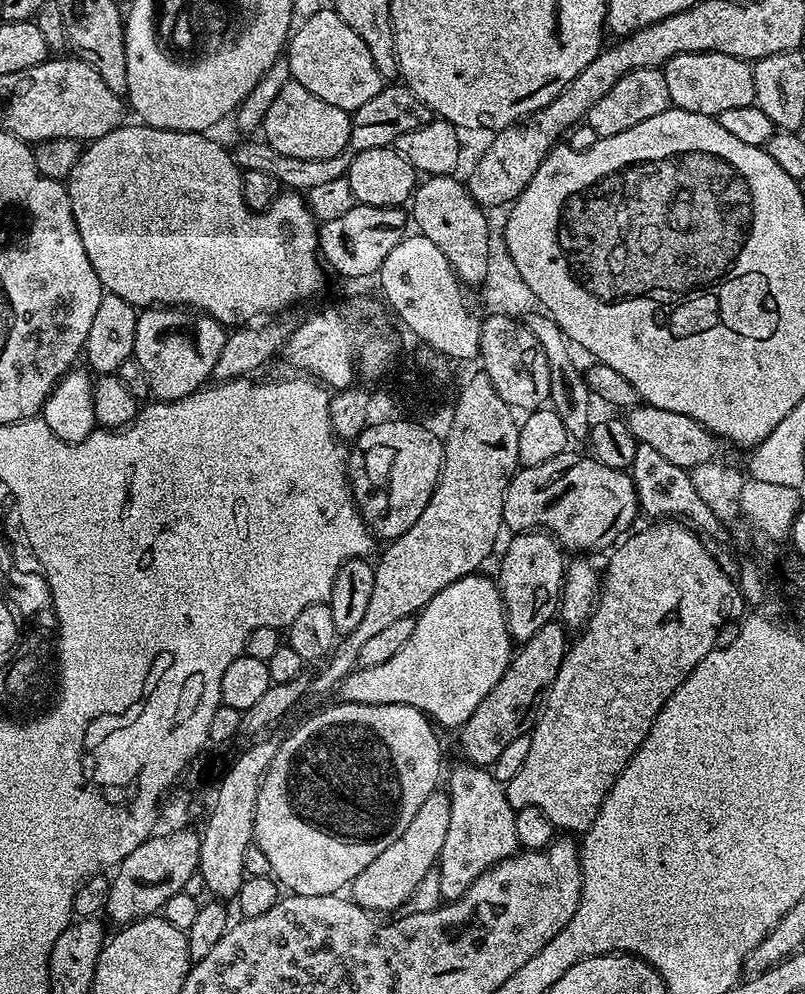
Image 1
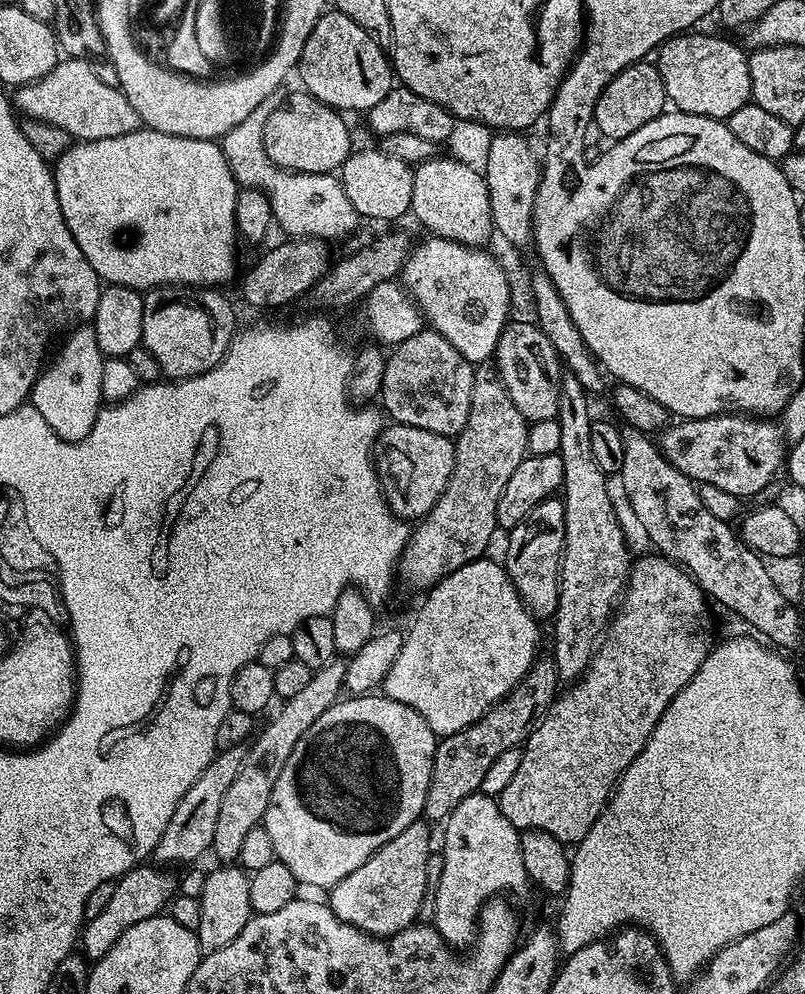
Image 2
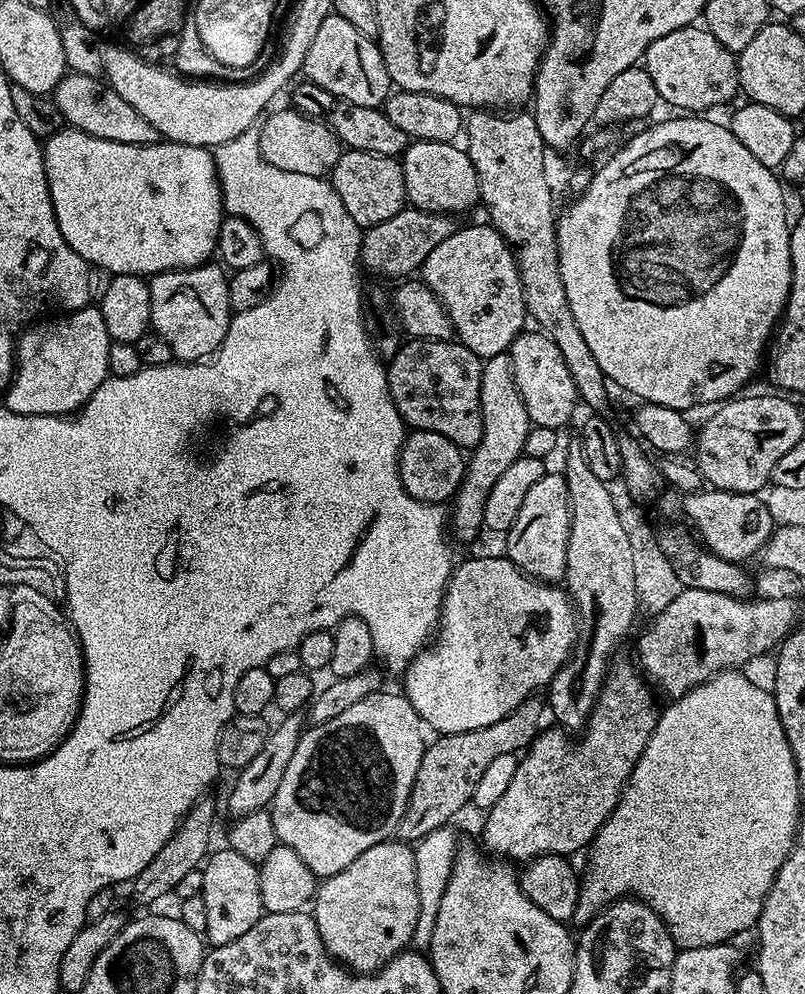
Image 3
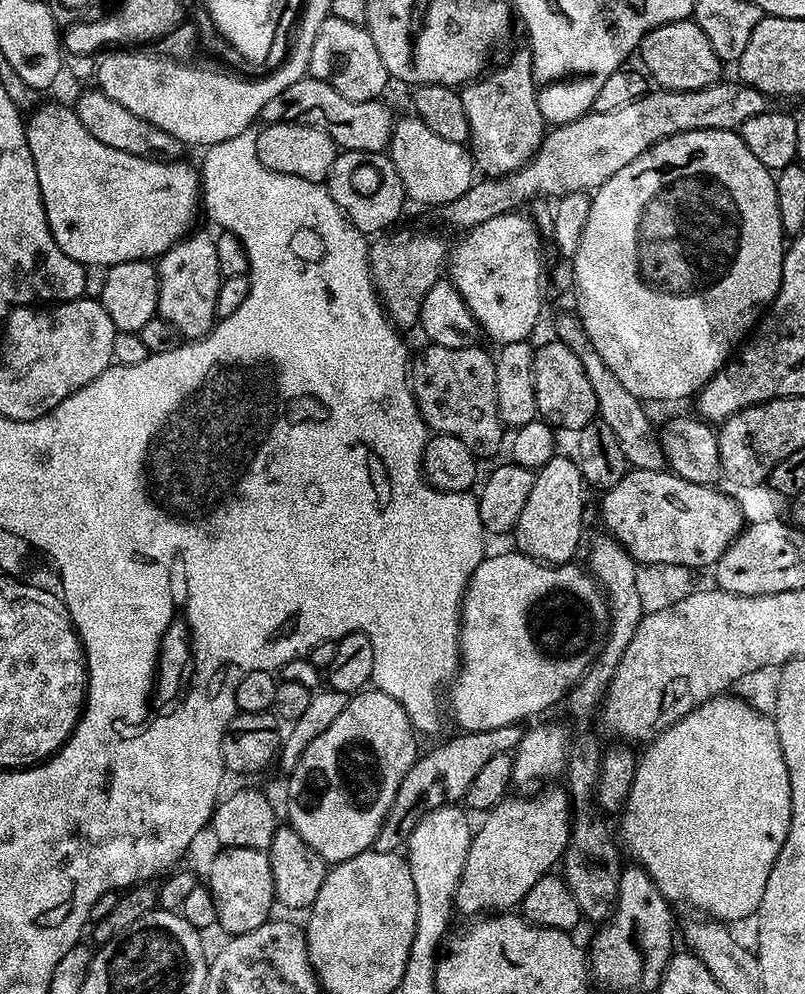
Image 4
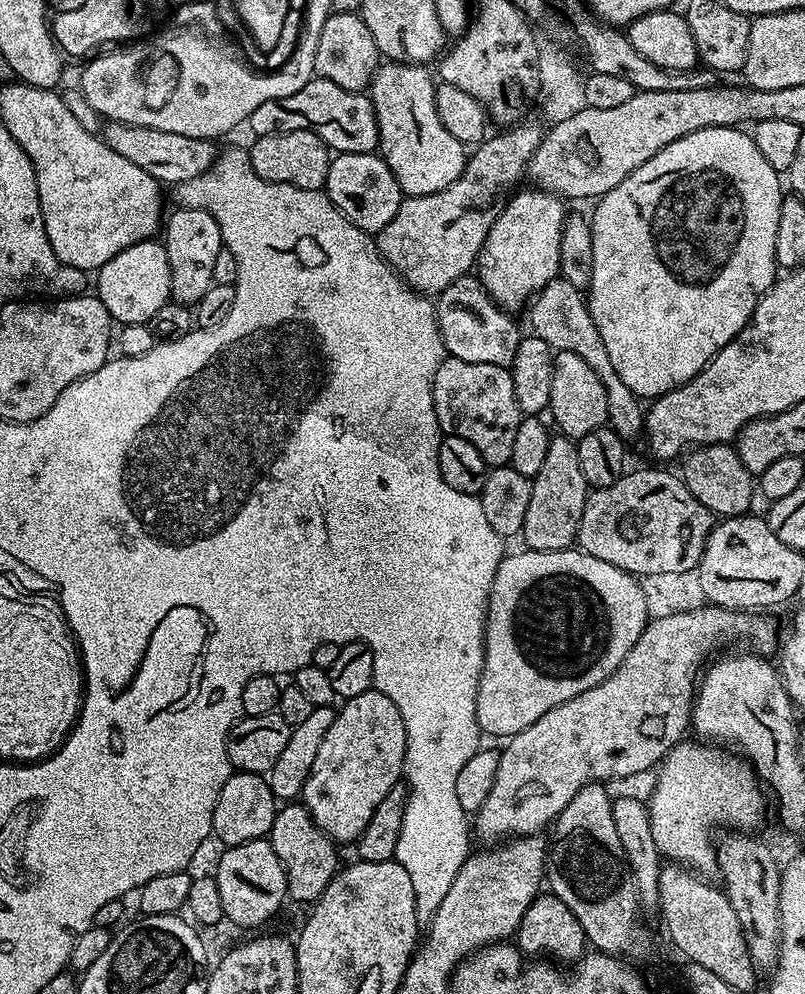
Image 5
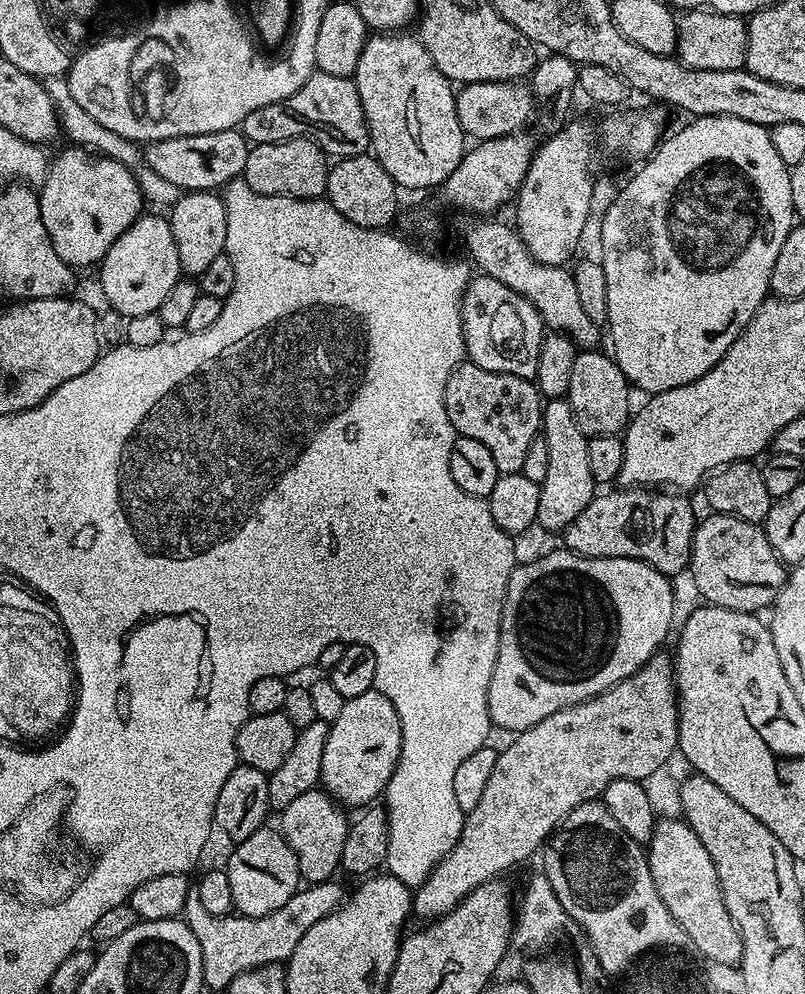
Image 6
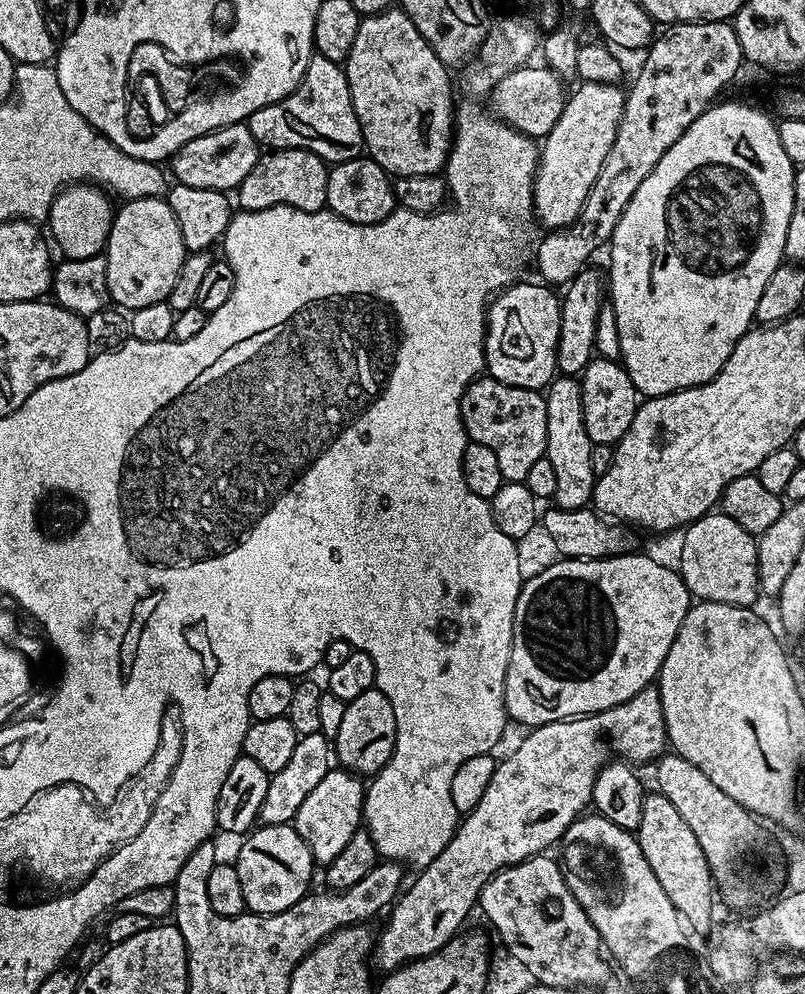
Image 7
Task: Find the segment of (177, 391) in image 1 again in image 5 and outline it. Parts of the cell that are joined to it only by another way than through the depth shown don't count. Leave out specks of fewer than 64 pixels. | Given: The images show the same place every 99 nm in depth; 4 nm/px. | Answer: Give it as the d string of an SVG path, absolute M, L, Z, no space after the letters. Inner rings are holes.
M186 208L175 209L172 217L167 217L166 227L162 232L162 243L166 250L166 258L170 262L170 286L172 300L177 304L194 306L210 290L212 271L218 254L224 248L224 239L218 230L218 222L206 210Z

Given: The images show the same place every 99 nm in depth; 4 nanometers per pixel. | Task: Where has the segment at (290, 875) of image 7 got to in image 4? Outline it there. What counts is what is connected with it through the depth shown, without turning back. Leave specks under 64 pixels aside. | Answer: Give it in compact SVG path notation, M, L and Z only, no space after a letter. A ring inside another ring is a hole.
M224 848L214 860L206 877L206 886L212 891L217 925L228 931L229 937L241 936L250 930L258 930L273 915L272 908L276 904L274 894L274 874L270 870L267 852L246 850L245 848Z

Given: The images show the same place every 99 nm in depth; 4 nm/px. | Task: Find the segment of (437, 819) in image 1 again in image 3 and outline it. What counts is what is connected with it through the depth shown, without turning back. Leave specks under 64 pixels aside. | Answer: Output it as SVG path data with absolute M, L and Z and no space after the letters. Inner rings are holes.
M399 838L370 846L346 870L323 877L314 897L318 934L329 956L357 974L374 974L387 960L405 951L413 943L419 913L414 848Z

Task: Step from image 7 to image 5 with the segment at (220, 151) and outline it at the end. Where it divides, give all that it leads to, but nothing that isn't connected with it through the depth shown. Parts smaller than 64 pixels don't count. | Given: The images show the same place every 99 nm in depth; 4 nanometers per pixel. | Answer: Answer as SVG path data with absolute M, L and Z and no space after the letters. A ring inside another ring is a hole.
M109 123L103 129L102 139L108 143L110 150L114 150L114 154L122 154L122 158L134 162L134 166L146 170L146 174L150 174L150 178L154 178L161 186L175 186L182 182L190 182L190 178L198 178L198 174L206 174L206 170L210 170L218 155L218 148L215 148L217 145L211 140L186 138L186 134L170 134L170 130L158 130L137 124Z

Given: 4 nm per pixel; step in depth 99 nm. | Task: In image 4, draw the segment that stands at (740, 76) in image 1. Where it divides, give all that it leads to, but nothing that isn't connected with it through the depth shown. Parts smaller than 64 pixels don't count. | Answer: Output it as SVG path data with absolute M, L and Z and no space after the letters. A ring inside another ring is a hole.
M695 19L675 20L669 24L663 24L650 29L640 39L638 57L644 65L643 71L653 81L656 80L661 89L669 92L685 92L686 90L698 90L721 79L722 61L718 54L714 54L714 46L710 46L710 38L702 34Z

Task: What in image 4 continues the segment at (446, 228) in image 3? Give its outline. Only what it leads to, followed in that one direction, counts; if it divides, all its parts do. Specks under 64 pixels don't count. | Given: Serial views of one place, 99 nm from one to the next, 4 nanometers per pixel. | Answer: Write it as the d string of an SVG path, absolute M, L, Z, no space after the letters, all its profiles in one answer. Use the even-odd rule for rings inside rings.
M724 78L705 88L686 90L685 92L649 90L642 98L630 102L630 106L621 106L618 110L606 110L605 112L588 110L577 115L568 124L555 125L545 135L539 150L517 172L511 172L505 176L477 179L472 187L462 194L462 197L455 199L454 202L441 205L438 212L440 212L440 218L444 223L465 232L474 226L482 226L482 222L487 222L489 218L498 218L498 214L523 209L524 203L525 207L537 198L549 198L548 196L559 198L572 191L591 193L603 186L610 178L614 178L614 174L618 174L618 170L622 170L622 166L630 166L630 162L634 162L634 158L638 158L638 154L650 150L650 146L670 138L674 134L682 134L690 130L726 130L727 132L738 130L744 122L769 111L769 108L769 97L764 96L754 86L736 78L733 80Z

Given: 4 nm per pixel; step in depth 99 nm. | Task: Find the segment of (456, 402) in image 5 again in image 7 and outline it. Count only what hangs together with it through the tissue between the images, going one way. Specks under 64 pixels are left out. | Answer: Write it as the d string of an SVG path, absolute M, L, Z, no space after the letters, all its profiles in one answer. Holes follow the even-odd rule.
M481 375L462 394L460 417L471 443L494 450L505 482L524 482L534 462L546 456L546 402L537 389L510 386Z

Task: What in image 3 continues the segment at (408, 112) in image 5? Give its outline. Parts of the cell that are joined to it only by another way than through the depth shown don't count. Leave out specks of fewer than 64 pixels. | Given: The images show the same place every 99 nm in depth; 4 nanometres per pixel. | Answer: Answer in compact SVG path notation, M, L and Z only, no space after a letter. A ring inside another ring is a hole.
M412 140L404 155L399 157L408 195L407 203L422 211L459 214L467 208L477 207L480 183L467 151L456 148L455 143Z

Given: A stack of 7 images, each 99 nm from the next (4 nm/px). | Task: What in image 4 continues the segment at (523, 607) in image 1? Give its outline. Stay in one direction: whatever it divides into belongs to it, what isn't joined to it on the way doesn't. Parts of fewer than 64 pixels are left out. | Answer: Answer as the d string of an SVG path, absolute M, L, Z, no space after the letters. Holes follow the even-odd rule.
M555 454L535 473L530 498L526 498L526 506L522 506L514 529L515 551L545 564L567 564L579 550L580 535L584 532L584 479L571 455Z

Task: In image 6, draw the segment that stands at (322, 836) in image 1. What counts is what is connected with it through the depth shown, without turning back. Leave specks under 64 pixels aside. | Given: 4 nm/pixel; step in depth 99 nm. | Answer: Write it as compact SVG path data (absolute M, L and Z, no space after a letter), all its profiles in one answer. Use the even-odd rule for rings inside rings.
M373 690L346 700L342 714L328 725L320 771L323 791L345 809L360 810L379 801L394 774L401 750L402 726L398 722L398 710L394 710L390 698Z

